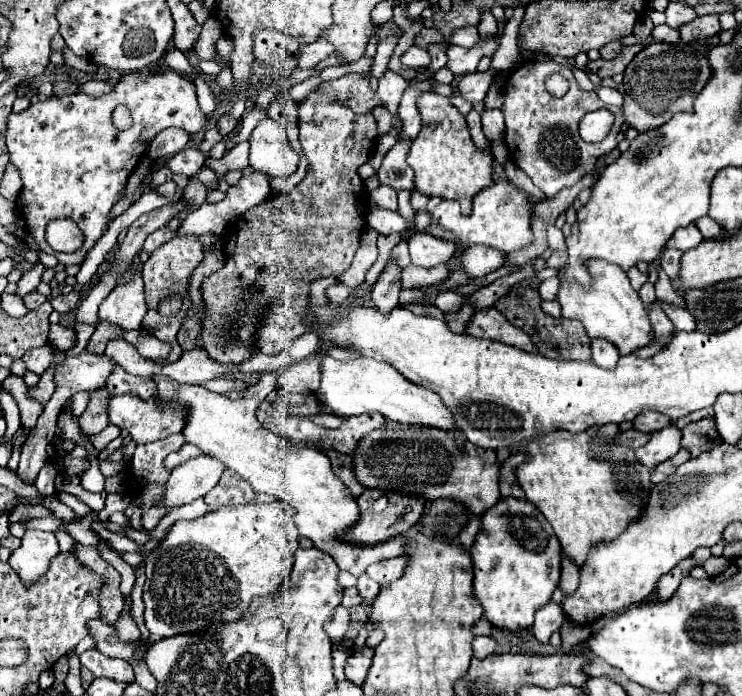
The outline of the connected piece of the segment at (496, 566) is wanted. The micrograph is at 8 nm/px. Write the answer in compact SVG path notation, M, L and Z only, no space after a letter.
M501 499L495 503L495 507L487 509L481 515L481 531L477 533L477 539L471 547L471 557L473 557L473 595L483 607L485 619L499 629L507 631L521 631L533 625L533 615L537 609L547 605L551 599L551 593L559 585L559 573L561 573L561 543L543 517L543 513L533 505L527 503L525 499Z

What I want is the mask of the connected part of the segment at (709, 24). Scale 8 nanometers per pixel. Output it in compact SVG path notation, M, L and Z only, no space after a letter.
M705 15L705 17L697 17L691 23L679 27L681 33L681 41L691 43L691 41L707 41L713 35L717 35L721 31L719 19L717 15Z

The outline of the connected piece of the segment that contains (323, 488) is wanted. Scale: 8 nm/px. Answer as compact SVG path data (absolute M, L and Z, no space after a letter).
M263 373L259 377L259 381L255 385L249 385L243 395L239 399L231 399L227 395L219 395L219 393L213 393L209 389L205 389L203 385L181 385L165 375L151 375L151 379L155 381L157 385L157 391L155 391L155 399L161 403L161 409L165 409L167 405L179 405L185 409L185 427L183 427L183 437L187 443L191 445L197 445L205 455L211 455L211 457L217 457L221 463L225 463L225 467L237 471L245 481L251 483L253 491L255 493L267 493L271 497L277 497L285 503L289 503L291 507L295 507L295 525L299 527L301 535L311 539L315 543L317 549L329 553L335 563L339 565L339 569L345 569L349 573L353 573L355 577L359 577L361 573L365 573L365 569L371 565L371 563L377 563L381 559L389 559L389 557L399 557L399 555L405 555L405 541L407 537L395 537L391 541L385 541L385 543L379 543L375 547L355 547L355 545L349 545L341 539L341 533L353 525L357 521L357 515L359 515L359 509L357 509L357 503L355 499L347 497L345 493L345 485L335 477L335 473L331 471L331 463L329 463L329 457L313 447L307 447L307 445L293 445L289 441L285 441L283 437L275 435L273 431L265 429L259 421L257 421L257 407L259 403L275 389L275 383L277 383L277 373Z

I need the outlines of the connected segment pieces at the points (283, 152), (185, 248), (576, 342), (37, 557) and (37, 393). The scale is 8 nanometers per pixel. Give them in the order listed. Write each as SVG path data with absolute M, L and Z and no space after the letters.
M273 119L261 121L251 133L249 165L269 177L289 177L297 171L299 155L287 141L285 127Z
M173 237L171 241L163 243L159 249L151 253L147 263L143 265L143 281L145 281L145 297L149 309L157 309L159 301L163 297L169 297L171 293L181 293L181 297L187 297L189 287L189 275L191 271L201 263L203 251L197 237Z
M519 285L513 287L507 295L503 295L495 307L519 329L523 329L531 341L535 343L537 351L543 357L549 359L575 359L575 361L591 361L591 339L583 327L583 323L573 321L573 319L565 319L565 317L551 317L545 315L541 309L541 297L537 293L537 289L531 289L527 285Z
M27 531L21 539L21 547L9 557L9 565L25 585L37 583L49 569L51 559L59 553L59 545L53 533Z
M53 347L53 363L51 367L41 375L41 385L37 385L35 389L29 389L29 395L33 395L37 401L41 401L43 405L49 401L49 397L53 395L55 391L55 383L53 383L53 377L55 377L55 369L57 369L57 363L61 361L61 353Z

